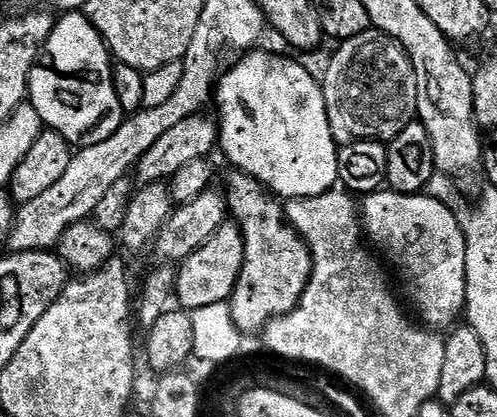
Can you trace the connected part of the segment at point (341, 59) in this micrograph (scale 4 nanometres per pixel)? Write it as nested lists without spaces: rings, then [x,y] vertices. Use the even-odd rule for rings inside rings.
[[[362,35],[344,40],[321,77],[326,116],[339,145],[356,139],[388,143],[418,116],[419,82],[407,51],[395,38],[368,37]]]

